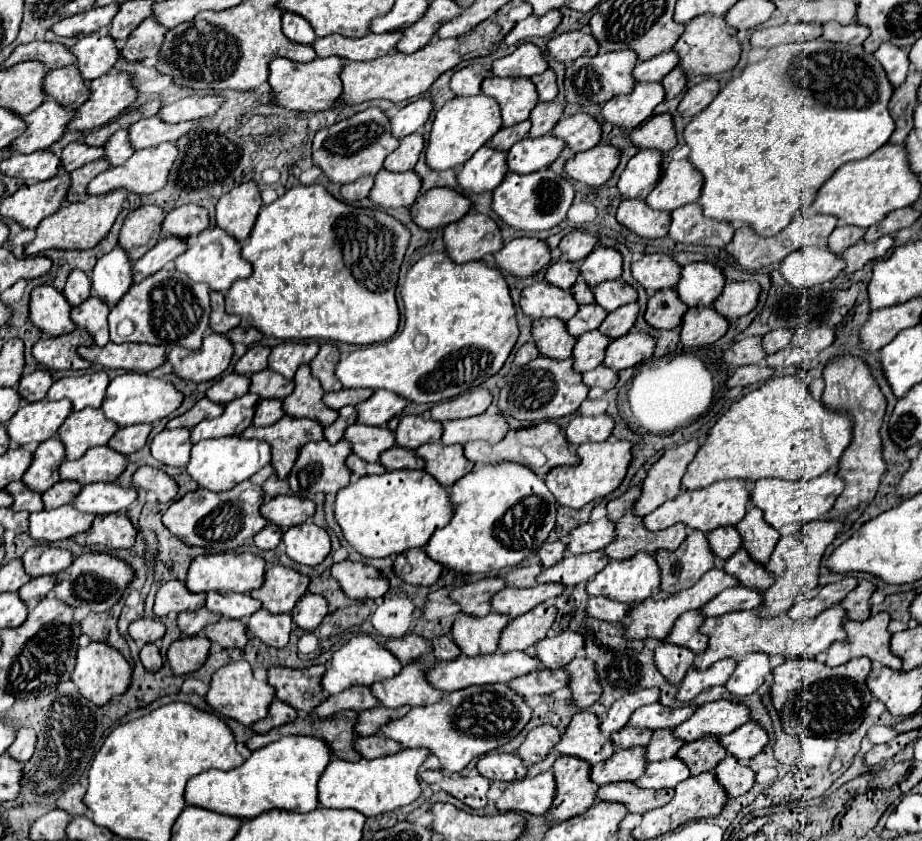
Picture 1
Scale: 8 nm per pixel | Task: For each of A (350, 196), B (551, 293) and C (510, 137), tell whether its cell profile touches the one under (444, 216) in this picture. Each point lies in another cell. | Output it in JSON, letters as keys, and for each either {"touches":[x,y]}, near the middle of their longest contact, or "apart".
{"A":"apart","B":"apart","C":"apart"}

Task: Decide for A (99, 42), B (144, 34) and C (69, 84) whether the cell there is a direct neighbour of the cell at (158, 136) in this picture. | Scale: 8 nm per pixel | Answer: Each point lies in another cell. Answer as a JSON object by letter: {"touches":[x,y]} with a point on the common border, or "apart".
{"A":"apart","B":"apart","C":"apart"}

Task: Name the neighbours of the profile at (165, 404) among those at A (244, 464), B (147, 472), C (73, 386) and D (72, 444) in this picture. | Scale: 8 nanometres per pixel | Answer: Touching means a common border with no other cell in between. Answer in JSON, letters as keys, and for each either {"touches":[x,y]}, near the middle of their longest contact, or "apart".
{"A":"apart","B":"apart","C":{"touches":[105,394]},"D":{"touches":[108,419]}}

